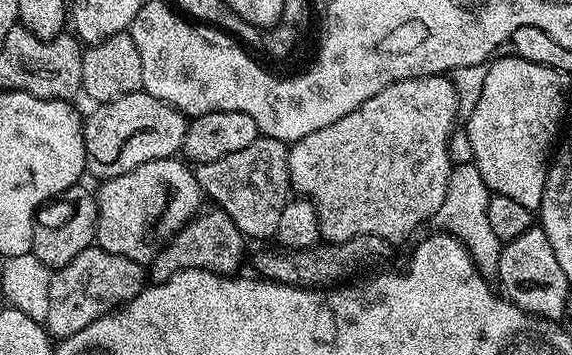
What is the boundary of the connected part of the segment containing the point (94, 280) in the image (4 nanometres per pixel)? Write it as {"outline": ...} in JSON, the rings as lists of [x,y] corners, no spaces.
{"outline":[[[97,246],[80,250],[80,254],[76,254],[76,258],[68,262],[68,266],[57,269],[50,277],[48,318],[44,327],[54,338],[80,334],[84,326],[92,326],[92,322],[107,316],[115,308],[128,304],[132,298],[136,298],[136,294],[140,294],[142,289],[147,287],[147,284],[147,269],[132,262],[132,258],[108,254]]]}

